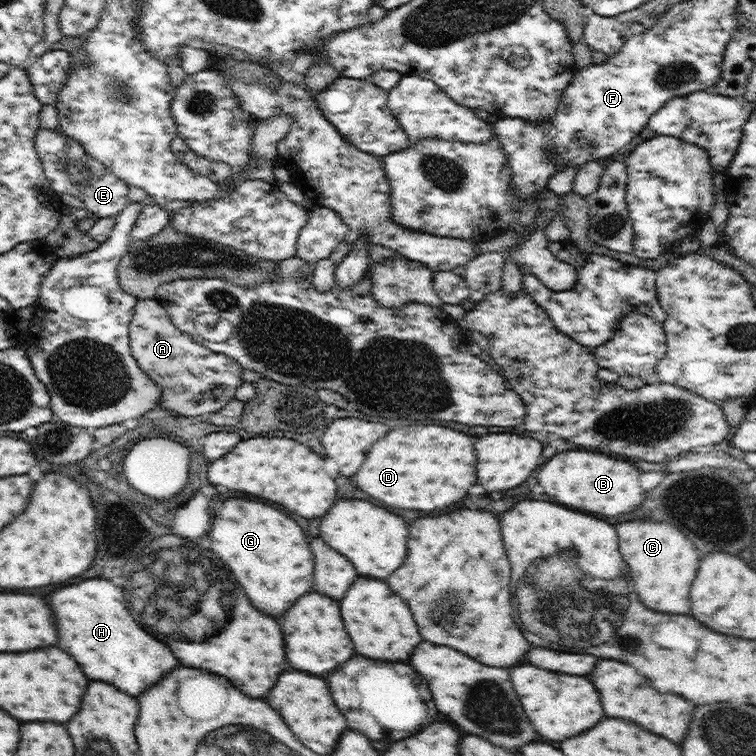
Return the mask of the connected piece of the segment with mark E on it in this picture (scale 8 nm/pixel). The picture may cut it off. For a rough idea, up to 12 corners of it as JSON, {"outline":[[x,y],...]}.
{"outline":[[40,128],[35,149],[65,207],[116,217],[129,186],[74,138]]}

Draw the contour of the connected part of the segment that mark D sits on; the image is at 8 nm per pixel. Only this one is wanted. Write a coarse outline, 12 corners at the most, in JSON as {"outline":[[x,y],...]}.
{"outline":[[400,426],[354,478],[386,506],[432,512],[476,484],[474,440]]}

